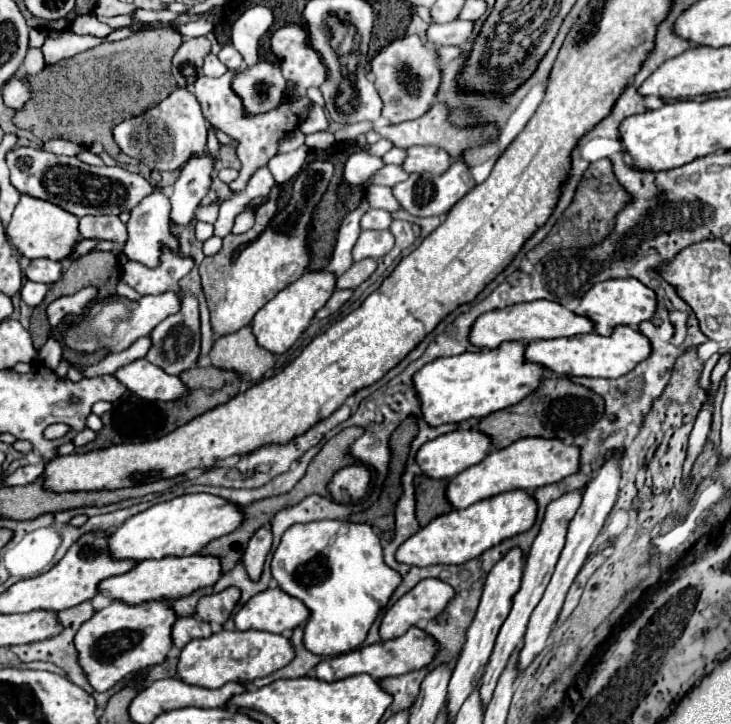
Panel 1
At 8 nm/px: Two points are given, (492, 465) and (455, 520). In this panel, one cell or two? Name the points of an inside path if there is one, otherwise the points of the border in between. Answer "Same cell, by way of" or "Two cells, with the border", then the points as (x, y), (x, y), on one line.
Two cells, with the border (453, 508), (466, 509), (466, 507), (478, 503), (478, 501), (483, 501), (484, 499), (494, 497), (494, 495), (513, 491), (514, 489), (532, 491)

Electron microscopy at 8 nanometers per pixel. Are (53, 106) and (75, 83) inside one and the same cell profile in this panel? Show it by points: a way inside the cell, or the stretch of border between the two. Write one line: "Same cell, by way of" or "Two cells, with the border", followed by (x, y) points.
Same cell, by way of (58, 89)

